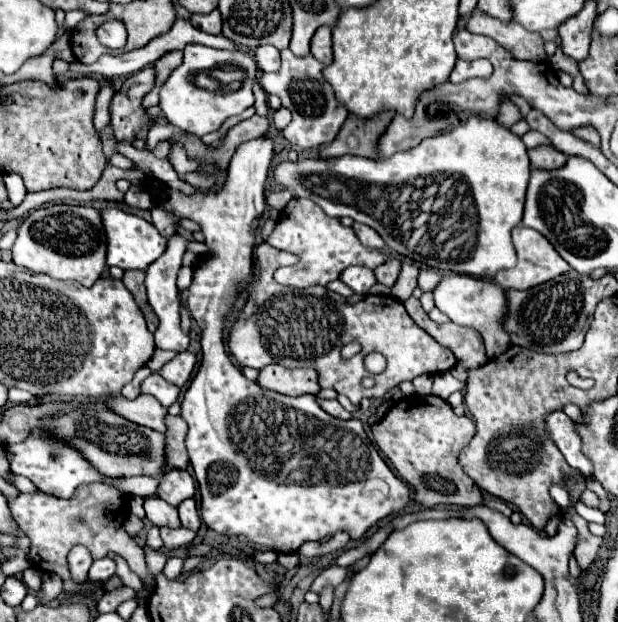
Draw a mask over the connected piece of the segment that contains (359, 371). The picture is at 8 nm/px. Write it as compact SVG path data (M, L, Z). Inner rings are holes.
M269 244L257 246L257 280L247 288L249 300L229 332L229 352L241 366L251 366L257 370L267 364L281 364L285 368L311 366L319 374L321 388L337 390L337 394L345 394L351 404L359 406L363 398L383 398L391 388L405 380L413 380L421 374L441 374L457 364L453 352L443 348L435 342L435 338L419 328L407 314L405 306L391 296L367 296L351 306L331 302L327 288L323 286L299 290L277 284L273 280L273 272L279 266L291 266L295 262L295 254L277 250ZM349 342L359 342L361 352L345 360L341 358L341 348ZM371 352L381 352L387 358L387 368L373 376L377 380L373 388L363 388L361 382L367 378L363 360Z

